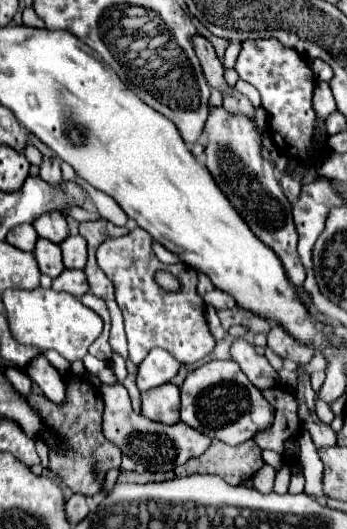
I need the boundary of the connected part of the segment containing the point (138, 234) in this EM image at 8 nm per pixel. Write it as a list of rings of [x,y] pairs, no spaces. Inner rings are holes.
[[[143,228],[131,230],[127,236],[105,240],[97,248],[97,264],[105,272],[105,276],[113,282],[115,300],[123,310],[125,336],[129,348],[129,360],[133,364],[143,362],[147,352],[155,346],[171,352],[179,362],[193,364],[205,358],[215,348],[215,338],[209,332],[205,320],[205,304],[197,294],[197,272],[183,264],[167,266],[161,264],[153,252],[153,238]],[[159,270],[175,274],[179,280],[177,292],[167,292],[155,282],[155,274]]]

